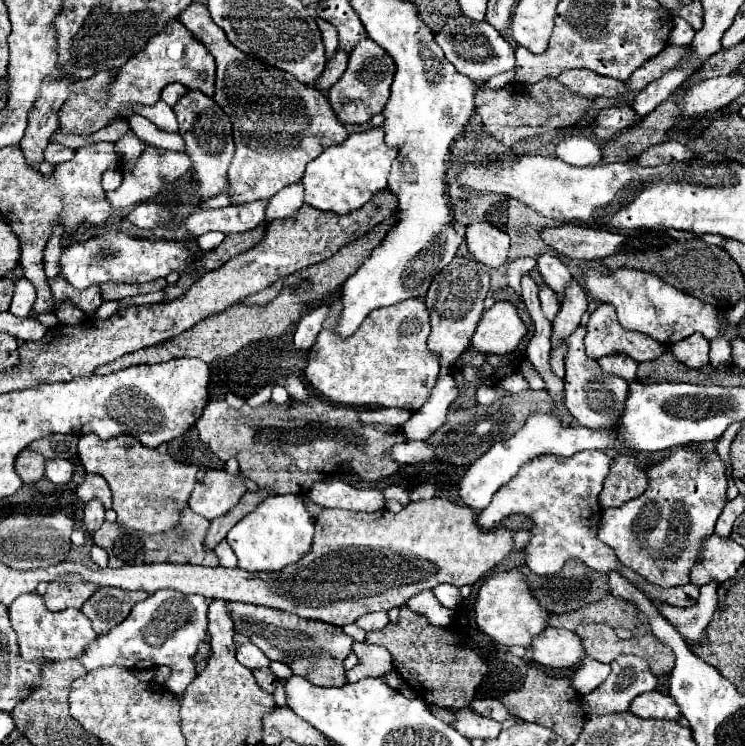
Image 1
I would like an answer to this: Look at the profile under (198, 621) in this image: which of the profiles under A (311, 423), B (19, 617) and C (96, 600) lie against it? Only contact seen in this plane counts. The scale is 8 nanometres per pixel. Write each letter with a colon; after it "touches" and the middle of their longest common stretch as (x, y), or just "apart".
A: apart
B: touches (87, 646)
C: touches (124, 619)

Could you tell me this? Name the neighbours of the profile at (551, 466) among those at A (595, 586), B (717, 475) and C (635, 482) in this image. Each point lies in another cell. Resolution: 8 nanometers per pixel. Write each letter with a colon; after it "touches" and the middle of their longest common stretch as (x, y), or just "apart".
A: touches (563, 566)
B: touches (603, 541)
C: touches (602, 484)

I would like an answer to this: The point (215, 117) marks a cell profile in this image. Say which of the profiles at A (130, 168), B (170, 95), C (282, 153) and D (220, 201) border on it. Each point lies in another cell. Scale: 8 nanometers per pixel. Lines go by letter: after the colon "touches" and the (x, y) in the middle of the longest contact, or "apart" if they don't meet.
A: touches (188, 159)
B: touches (180, 99)
C: touches (232, 136)
D: touches (214, 196)

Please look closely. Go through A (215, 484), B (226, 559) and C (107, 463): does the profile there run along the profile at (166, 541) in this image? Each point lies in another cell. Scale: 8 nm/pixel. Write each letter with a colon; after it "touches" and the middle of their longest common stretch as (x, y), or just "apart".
A: touches (198, 513)
B: touches (217, 556)
C: touches (153, 532)

